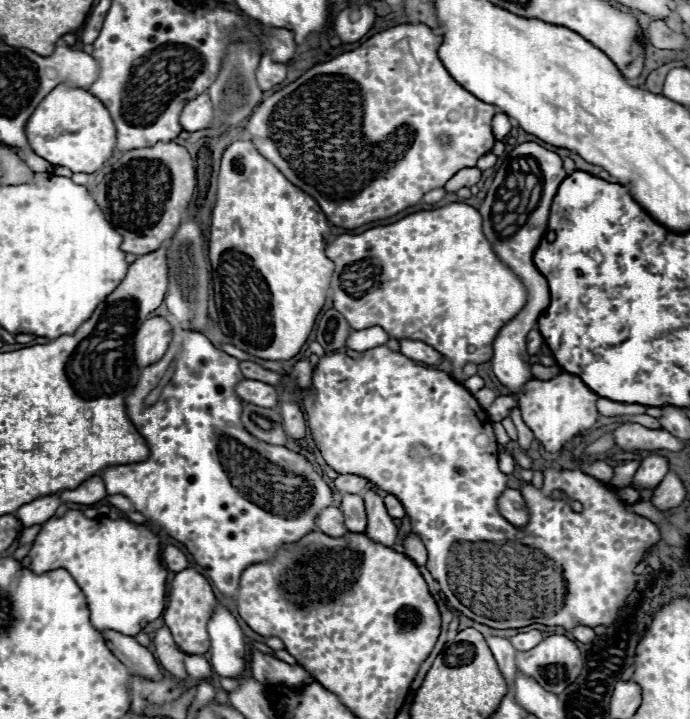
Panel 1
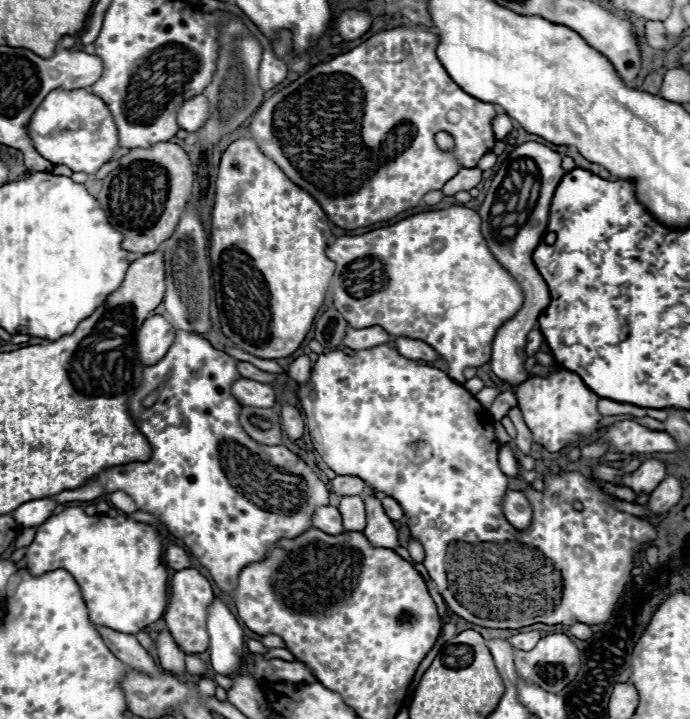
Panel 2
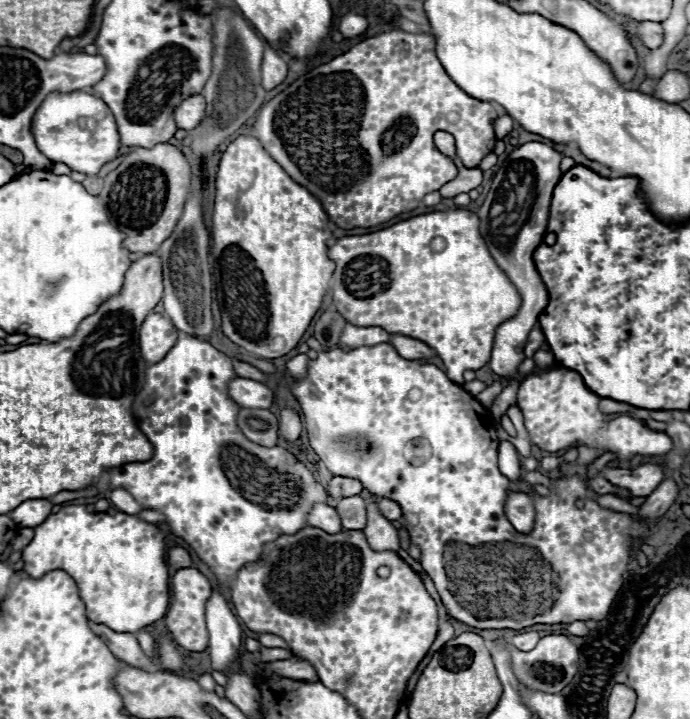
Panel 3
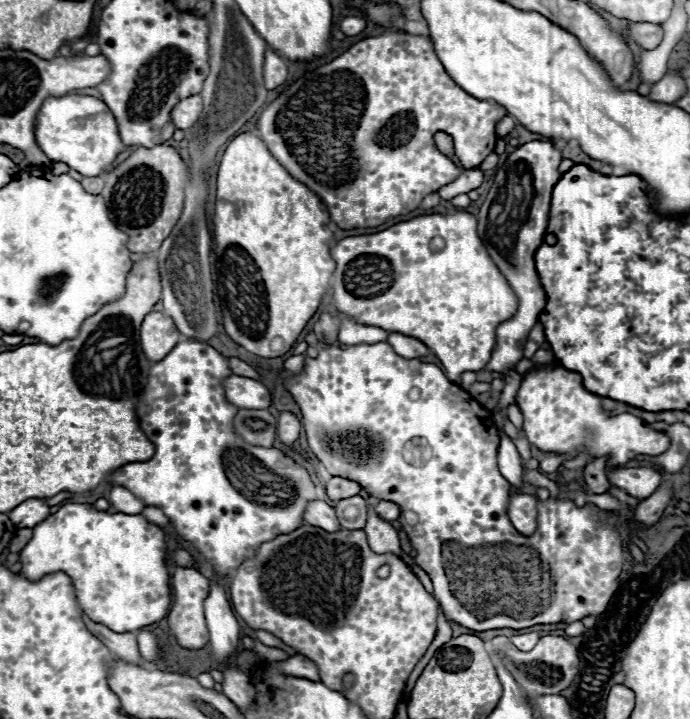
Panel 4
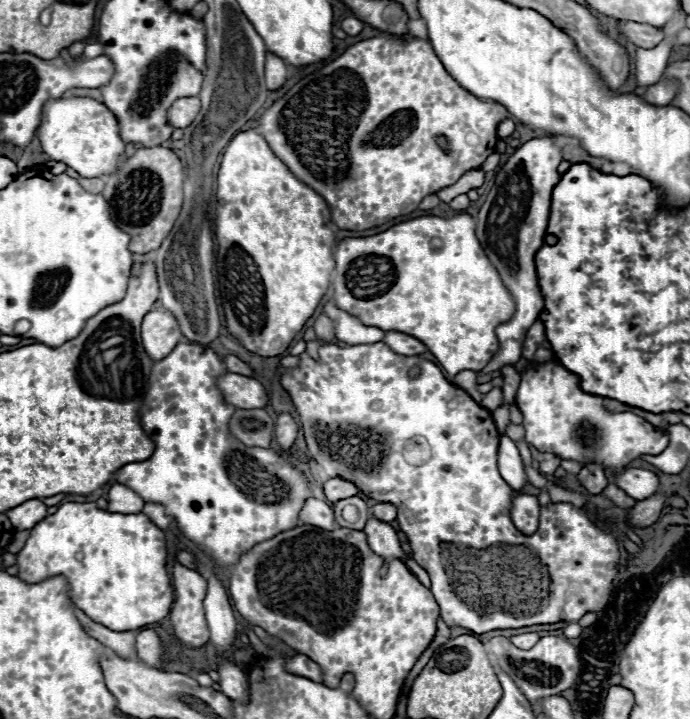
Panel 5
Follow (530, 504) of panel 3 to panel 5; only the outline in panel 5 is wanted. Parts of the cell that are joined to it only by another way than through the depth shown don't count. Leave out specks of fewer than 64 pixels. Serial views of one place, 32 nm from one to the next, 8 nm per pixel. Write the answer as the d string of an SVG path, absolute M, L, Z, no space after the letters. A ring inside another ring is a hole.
M528 494L516 496L510 516L512 516L512 522L516 524L516 528L520 532L534 534L536 528L538 528L538 518L540 518L538 498L536 496L528 496Z

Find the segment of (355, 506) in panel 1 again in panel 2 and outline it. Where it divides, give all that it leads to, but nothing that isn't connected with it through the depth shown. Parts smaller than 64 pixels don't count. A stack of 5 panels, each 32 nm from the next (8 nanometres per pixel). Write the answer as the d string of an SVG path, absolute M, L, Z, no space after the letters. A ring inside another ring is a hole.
M344 496L338 504L338 510L342 514L344 530L362 532L366 526L366 512L364 512L364 500L360 496Z

